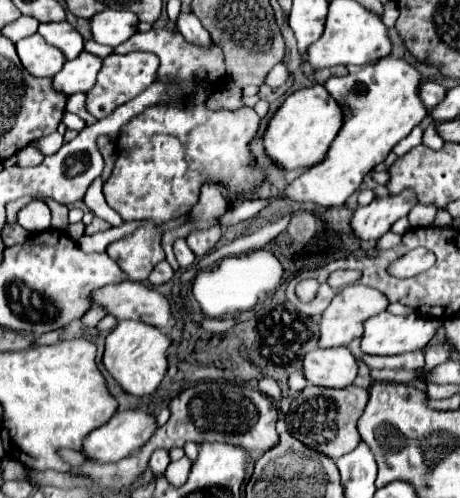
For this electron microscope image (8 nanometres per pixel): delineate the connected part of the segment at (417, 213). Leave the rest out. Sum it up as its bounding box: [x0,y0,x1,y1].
[407,205,437,227]

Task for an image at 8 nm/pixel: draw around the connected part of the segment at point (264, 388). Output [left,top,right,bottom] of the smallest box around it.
[258,378,282,400]

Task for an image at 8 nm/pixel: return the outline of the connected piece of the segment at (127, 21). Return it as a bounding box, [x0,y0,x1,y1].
[90,10,138,48]

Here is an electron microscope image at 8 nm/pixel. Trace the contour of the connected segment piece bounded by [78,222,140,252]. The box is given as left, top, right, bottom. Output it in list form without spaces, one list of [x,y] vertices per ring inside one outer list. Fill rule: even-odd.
[[[126,222],[126,224],[122,224],[118,228],[110,228],[106,232],[98,232],[98,234],[92,234],[92,236],[82,236],[78,240],[78,246],[84,252],[106,252],[106,248],[112,242],[120,240],[126,234],[132,234],[138,226],[140,226],[140,222]]]

